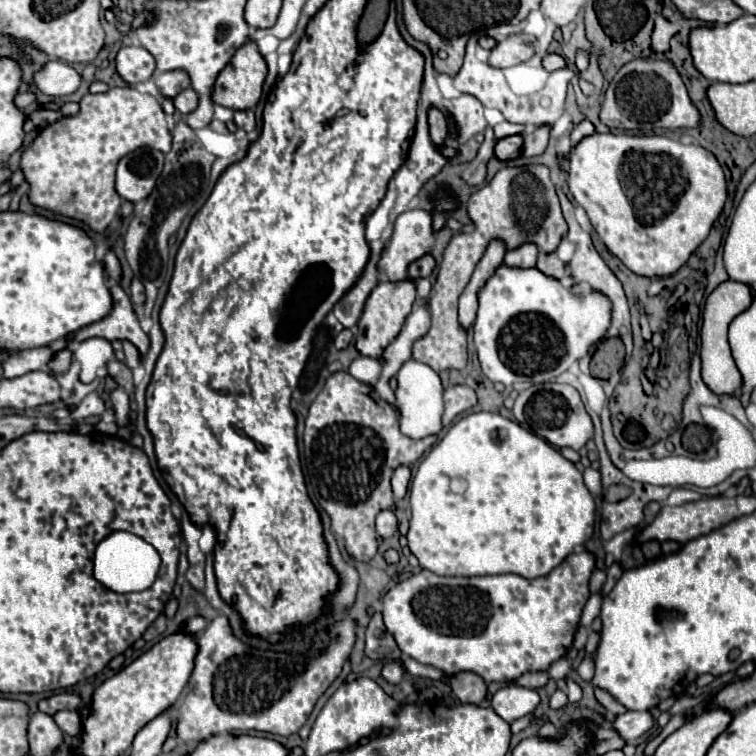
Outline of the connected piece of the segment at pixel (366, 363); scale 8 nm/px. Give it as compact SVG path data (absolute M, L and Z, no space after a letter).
M359 356L357 360L351 362L349 370L347 370L353 378L357 378L363 384L373 386L379 380L381 374L381 364L375 358L367 358L367 356Z

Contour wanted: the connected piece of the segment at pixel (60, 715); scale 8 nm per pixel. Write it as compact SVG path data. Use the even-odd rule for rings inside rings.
M61 710L61 712L57 712L55 716L55 722L59 724L59 728L65 732L65 734L69 734L71 738L75 738L75 740L79 740L79 736L81 736L81 730L83 730L83 724L81 724L81 716L79 716L79 712L75 712L75 710Z

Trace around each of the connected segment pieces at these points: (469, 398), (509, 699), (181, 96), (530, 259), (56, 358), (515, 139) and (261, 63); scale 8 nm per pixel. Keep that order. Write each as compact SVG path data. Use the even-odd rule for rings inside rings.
M457 384L457 386L449 386L445 390L443 400L445 400L443 426L449 426L459 412L465 412L465 410L469 410L469 408L473 408L477 404L477 394L475 394L475 390L471 386Z
M523 686L501 688L491 698L491 706L495 708L495 712L507 722L531 714L537 708L537 704L539 704L537 690L523 688Z
M192 88L185 89L177 94L173 103L185 121L185 116L197 108L197 94L193 92Z
M519 246L505 254L505 266L511 268L533 268L537 262L537 246Z
M65 348L61 352L55 352L53 358L51 358L51 362L49 362L49 370L53 374L61 374L61 372L65 372L69 368L71 360L73 360L73 354L71 354L69 348Z
M507 136L497 140L495 158L497 160L513 160L521 154L521 136Z
M255 42L243 44L231 62L221 70L213 102L231 110L249 110L255 108L261 98L263 80L267 76L267 62L261 56Z

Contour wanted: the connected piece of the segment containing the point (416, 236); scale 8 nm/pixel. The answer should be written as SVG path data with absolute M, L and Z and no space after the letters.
M407 210L399 214L393 236L383 250L379 270L391 282L409 278L409 264L431 254L433 242L433 216L427 210Z

